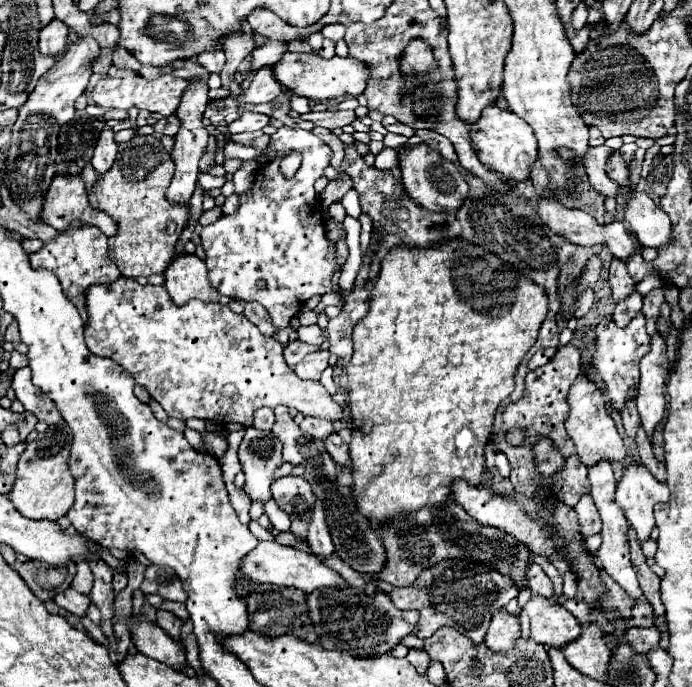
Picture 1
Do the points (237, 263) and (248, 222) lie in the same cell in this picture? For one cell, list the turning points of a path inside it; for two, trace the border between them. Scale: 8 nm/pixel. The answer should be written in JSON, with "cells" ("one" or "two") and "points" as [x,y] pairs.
{"cells":"one","points":[[249,248]]}

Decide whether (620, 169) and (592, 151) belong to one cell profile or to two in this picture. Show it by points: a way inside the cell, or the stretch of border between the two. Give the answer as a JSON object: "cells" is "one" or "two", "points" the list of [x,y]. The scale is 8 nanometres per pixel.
{"cells":"two","points":[[614,151],[606,163],[605,172],[621,188]]}

